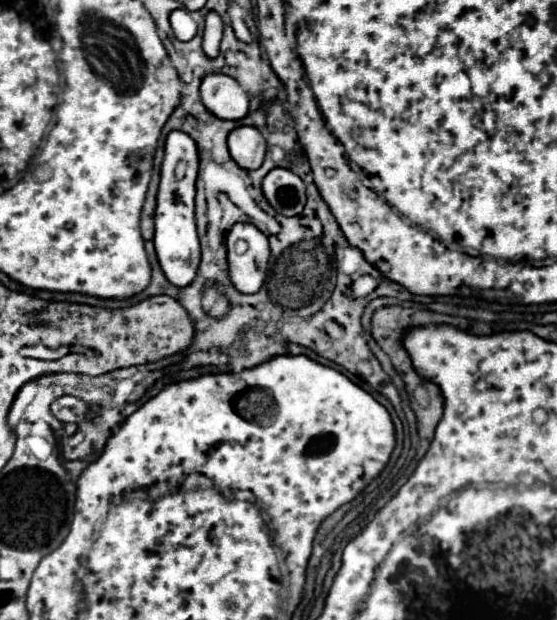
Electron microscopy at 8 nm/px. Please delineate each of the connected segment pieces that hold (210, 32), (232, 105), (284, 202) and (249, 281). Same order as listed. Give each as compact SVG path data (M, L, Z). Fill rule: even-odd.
M208 12L204 38L202 38L202 48L204 48L206 56L210 56L210 58L218 56L220 40L222 40L222 20L220 20L220 16L216 12Z
M210 74L200 86L204 106L222 120L242 120L248 114L248 94L224 74Z
M286 168L270 170L262 180L268 204L282 216L298 216L306 204L304 182Z
M234 224L226 236L228 274L234 288L242 294L256 294L264 284L270 246L268 238L254 224ZM246 242L246 250L238 252L236 244Z

